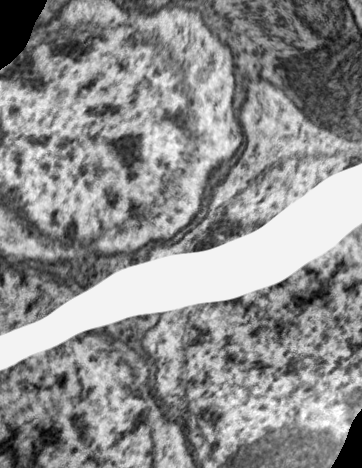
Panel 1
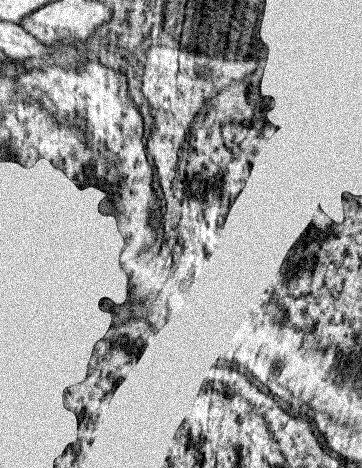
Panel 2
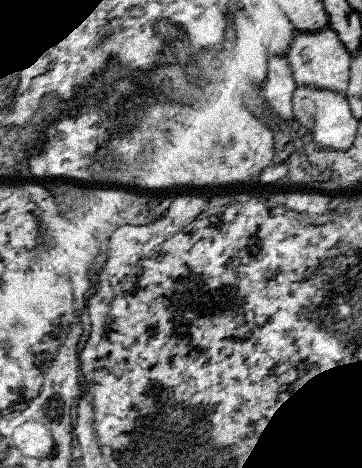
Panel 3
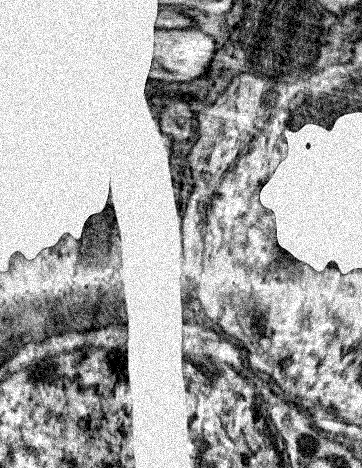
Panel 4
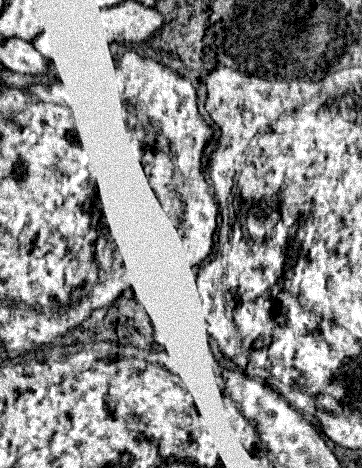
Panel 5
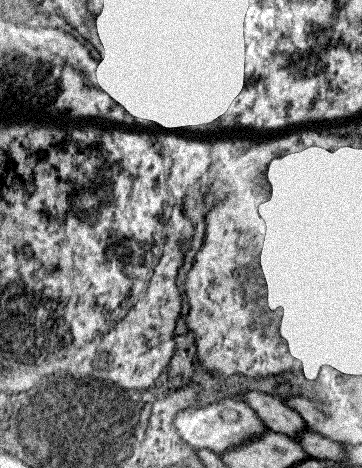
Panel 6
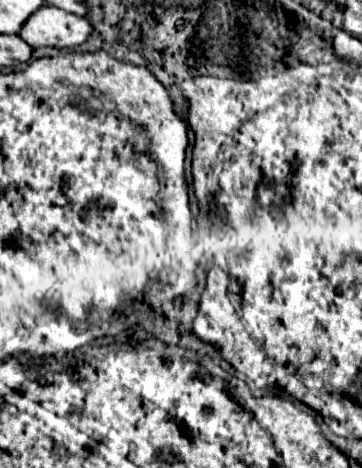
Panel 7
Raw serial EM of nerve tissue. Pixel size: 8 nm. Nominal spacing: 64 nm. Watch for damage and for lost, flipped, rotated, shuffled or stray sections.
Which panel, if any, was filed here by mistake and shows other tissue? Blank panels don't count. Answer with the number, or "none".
none

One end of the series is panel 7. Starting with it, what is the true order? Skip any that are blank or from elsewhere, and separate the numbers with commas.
7, 1, 5, 2, 6, 3, 4

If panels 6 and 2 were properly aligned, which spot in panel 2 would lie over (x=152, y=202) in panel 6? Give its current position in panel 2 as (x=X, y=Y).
(x=183, y=238)

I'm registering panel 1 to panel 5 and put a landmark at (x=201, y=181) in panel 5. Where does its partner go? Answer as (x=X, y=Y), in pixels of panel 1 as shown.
(x=196, y=180)

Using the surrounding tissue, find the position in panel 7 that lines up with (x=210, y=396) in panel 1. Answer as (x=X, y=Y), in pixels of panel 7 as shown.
(x=289, y=347)

